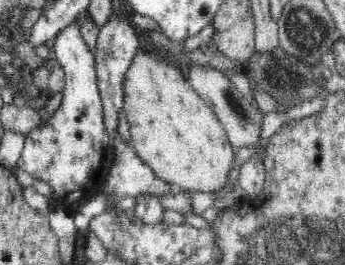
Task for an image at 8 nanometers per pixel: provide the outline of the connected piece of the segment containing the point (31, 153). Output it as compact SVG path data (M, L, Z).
M75 19L54 37L53 57L63 68L66 81L61 107L53 113L45 127L33 129L23 139L23 151L16 167L21 167L33 178L49 183L55 189L57 201L75 209L79 203L97 195L91 191L107 169L109 149L113 151L111 137L107 133L103 104L98 90L94 55L83 40L80 25Z

